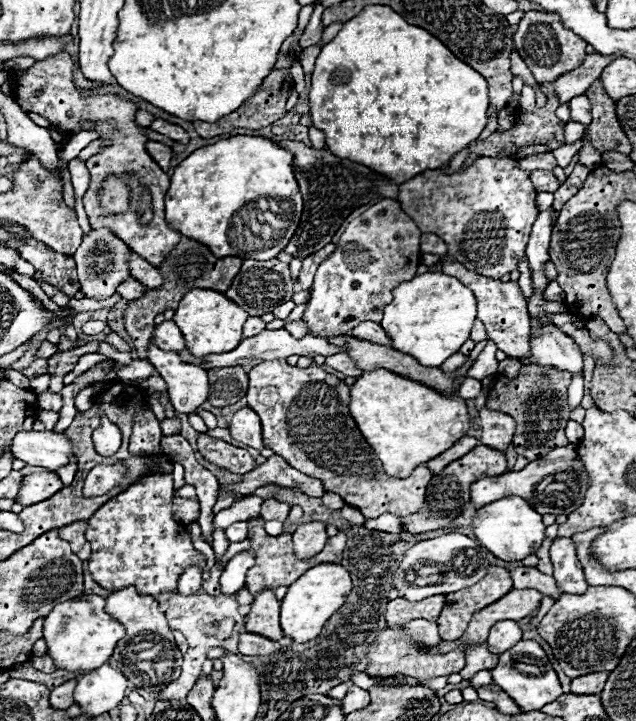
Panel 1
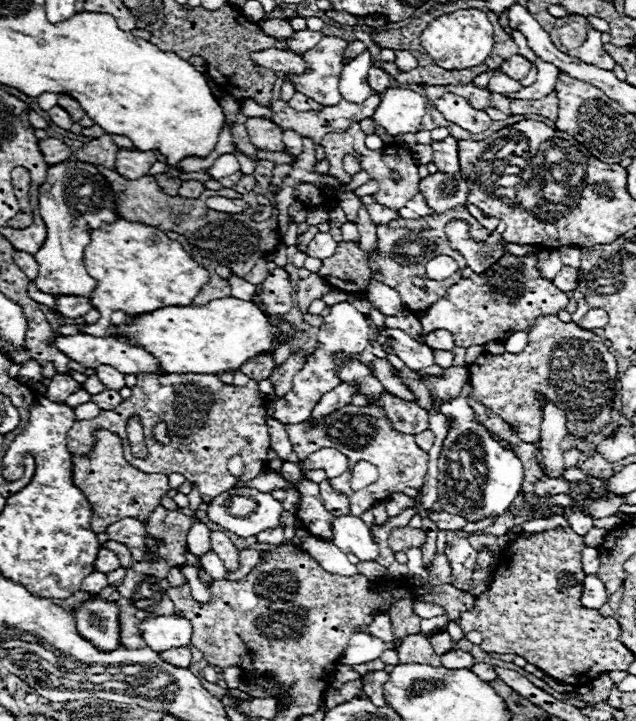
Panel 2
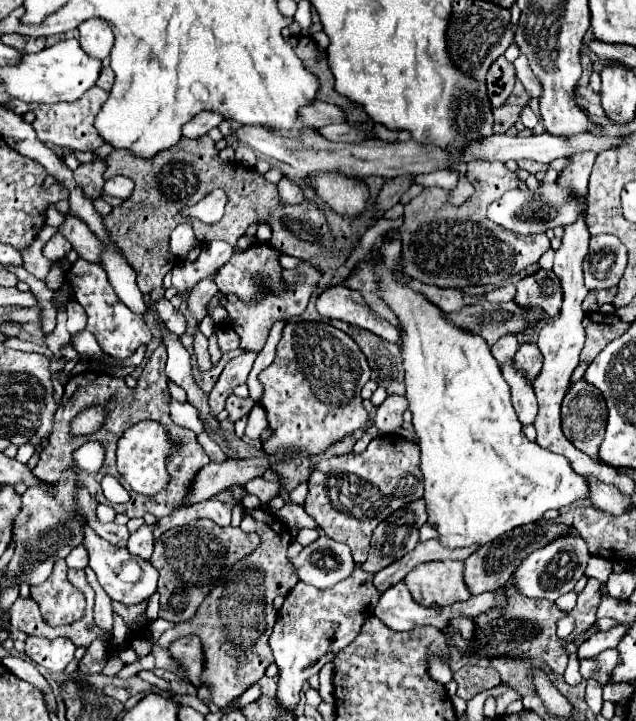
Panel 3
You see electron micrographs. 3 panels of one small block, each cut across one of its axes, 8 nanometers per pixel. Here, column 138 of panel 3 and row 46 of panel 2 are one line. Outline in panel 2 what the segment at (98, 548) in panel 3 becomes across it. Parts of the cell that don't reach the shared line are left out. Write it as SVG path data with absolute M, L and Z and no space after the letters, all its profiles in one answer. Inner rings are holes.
M566 16L556 20L556 28L550 32L552 42L570 56L580 58L586 64L594 64L598 68L614 70L614 58L604 52L602 34L596 32L584 16Z

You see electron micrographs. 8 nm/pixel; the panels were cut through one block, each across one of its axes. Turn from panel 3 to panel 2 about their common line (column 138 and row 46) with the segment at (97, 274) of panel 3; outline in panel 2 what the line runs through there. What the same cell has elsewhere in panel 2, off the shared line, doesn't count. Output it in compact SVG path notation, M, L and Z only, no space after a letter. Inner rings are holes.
M324 36L310 52L304 54L304 60L310 66L310 72L304 76L286 76L294 82L296 92L302 92L316 100L322 106L334 106L342 100L338 92L338 78L344 68L342 54L348 42L336 36Z

